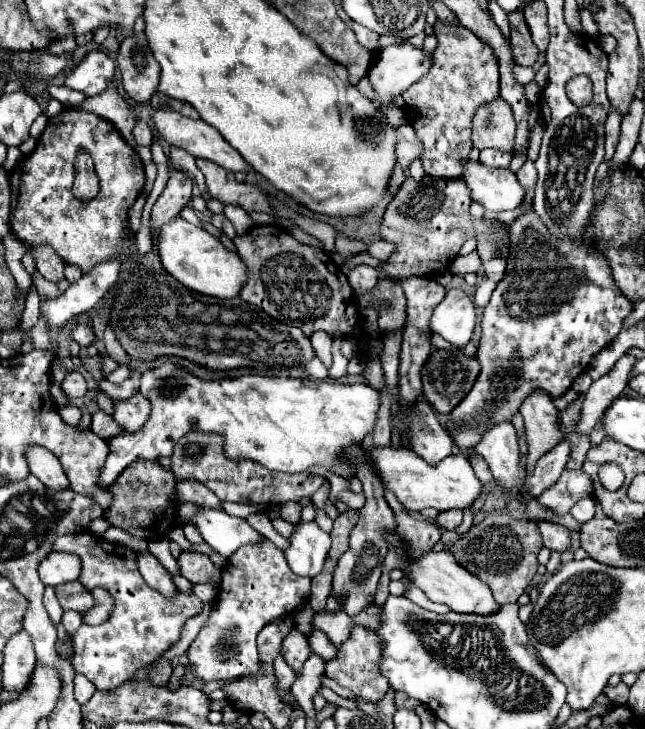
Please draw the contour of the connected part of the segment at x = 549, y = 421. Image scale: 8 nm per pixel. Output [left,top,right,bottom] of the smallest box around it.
[519,390,563,472]

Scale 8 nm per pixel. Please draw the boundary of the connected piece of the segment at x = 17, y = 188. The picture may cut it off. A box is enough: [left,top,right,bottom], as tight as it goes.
[9,108,145,274]

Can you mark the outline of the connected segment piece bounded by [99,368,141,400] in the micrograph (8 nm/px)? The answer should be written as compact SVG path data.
M131 368L131 374L125 382L121 384L99 384L99 388L111 398L111 400L123 400L123 398L129 398L133 396L137 390L139 390L139 372L137 368Z

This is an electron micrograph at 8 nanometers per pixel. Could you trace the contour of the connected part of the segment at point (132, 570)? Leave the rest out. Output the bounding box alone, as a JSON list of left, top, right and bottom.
[53,532,203,690]

